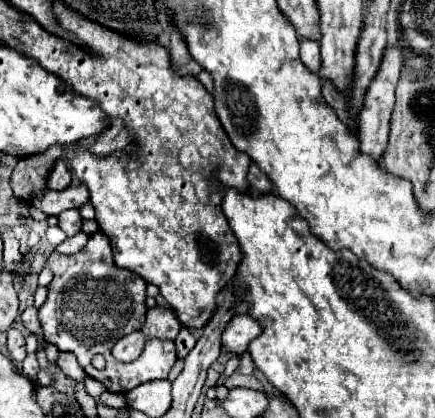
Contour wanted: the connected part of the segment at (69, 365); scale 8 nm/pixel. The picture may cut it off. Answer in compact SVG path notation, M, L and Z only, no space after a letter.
M60 353L56 365L58 365L68 377L72 377L72 379L76 379L76 381L80 381L80 383L86 379L86 373L84 373L84 369L80 369L74 353Z

